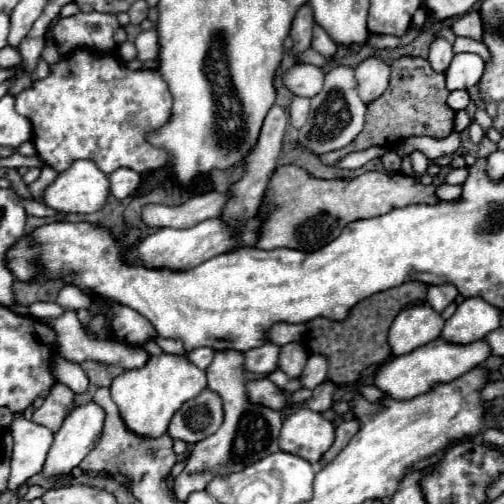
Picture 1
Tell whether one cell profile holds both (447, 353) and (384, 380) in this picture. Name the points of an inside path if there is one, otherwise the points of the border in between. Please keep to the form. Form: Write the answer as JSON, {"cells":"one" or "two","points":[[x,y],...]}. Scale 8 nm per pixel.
{"cells":"one","points":[[399,366]]}

